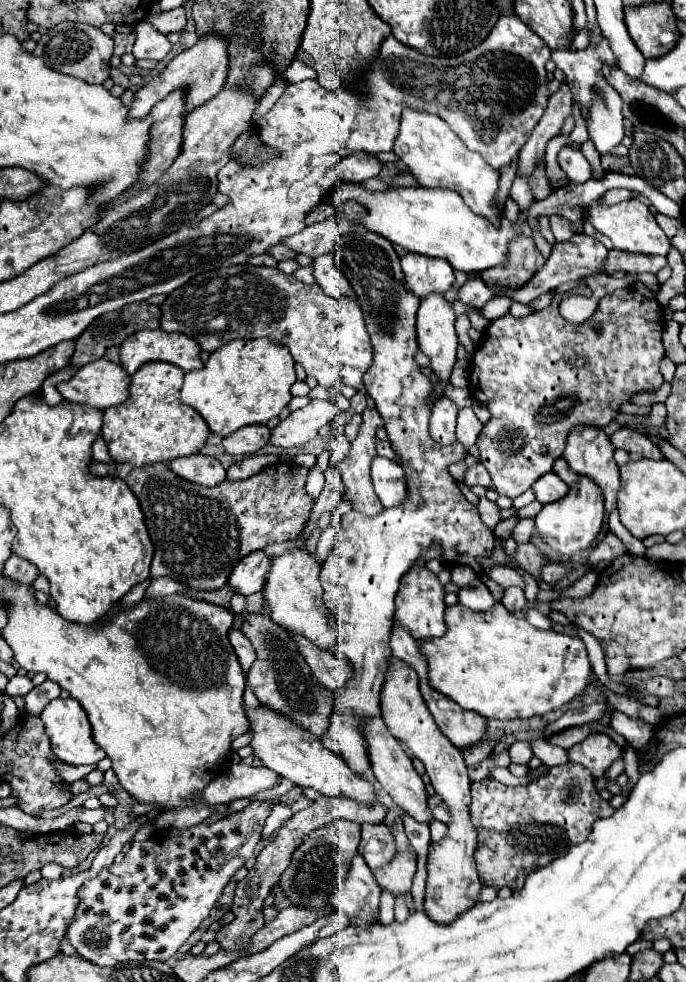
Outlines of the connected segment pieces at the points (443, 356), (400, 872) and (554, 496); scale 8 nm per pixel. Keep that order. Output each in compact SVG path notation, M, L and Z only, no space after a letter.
M431 293L421 299L419 311L417 311L417 341L419 349L431 359L431 369L439 375L441 385L449 381L451 369L455 365L455 353L457 353L457 333L455 333L455 309L453 305L441 295L441 293Z
M407 851L397 853L393 863L385 865L383 871L375 873L375 879L377 879L381 889L391 891L393 895L409 893L411 881L413 881L413 875L415 875L415 867L417 867L417 861L415 861L413 853L407 853Z
M549 473L549 475L543 475L537 483L533 483L533 491L537 501L545 505L545 503L563 499L569 493L569 487L555 473Z

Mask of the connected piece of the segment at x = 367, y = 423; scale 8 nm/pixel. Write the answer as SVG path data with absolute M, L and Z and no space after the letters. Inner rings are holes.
M365 409L363 411L363 425L359 437L351 443L351 451L341 463L341 475L345 483L345 495L343 499L353 503L353 509L365 513L365 515L377 515L383 505L377 499L373 485L371 485L371 475L369 475L369 465L375 455L375 429L381 427L381 417L377 415L375 409Z

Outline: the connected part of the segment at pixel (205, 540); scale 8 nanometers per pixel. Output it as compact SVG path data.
M165 463L139 467L139 475L125 475L125 481L141 503L145 523L155 547L151 577L181 577L181 583L193 591L211 591L225 587L231 569L245 555L257 549L265 549L275 541L289 541L299 537L309 519L311 507L315 505L315 501L305 493L307 475L309 469L297 463L277 463L277 467L271 465L249 479L225 481L215 487L203 487L185 481L173 475Z

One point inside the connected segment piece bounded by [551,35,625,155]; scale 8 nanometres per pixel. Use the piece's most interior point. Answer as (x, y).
(583, 70)

